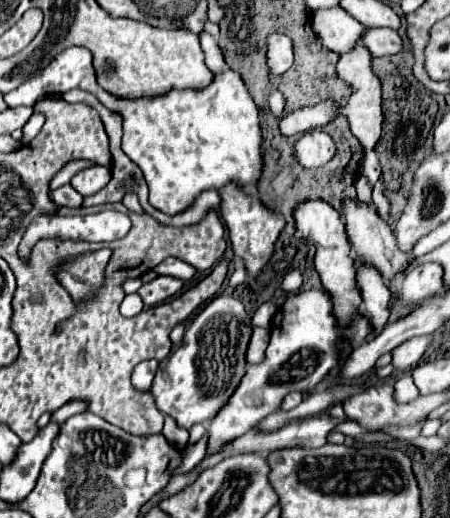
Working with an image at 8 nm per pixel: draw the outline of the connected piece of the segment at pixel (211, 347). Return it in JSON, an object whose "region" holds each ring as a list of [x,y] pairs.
{"region":[[[230,295],[214,297],[190,323],[182,343],[174,345],[172,353],[158,365],[152,383],[156,407],[174,417],[184,429],[212,419],[214,413],[218,413],[218,409],[226,403],[226,397],[234,393],[244,373],[244,355],[250,333],[250,315],[246,313],[244,305]]]}

